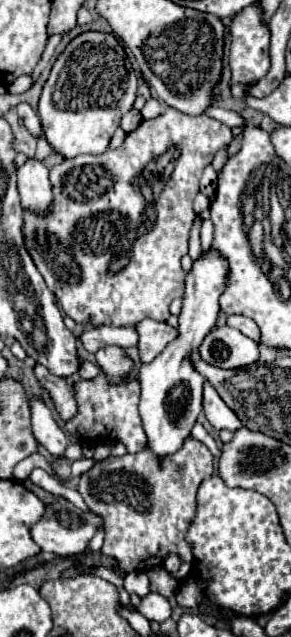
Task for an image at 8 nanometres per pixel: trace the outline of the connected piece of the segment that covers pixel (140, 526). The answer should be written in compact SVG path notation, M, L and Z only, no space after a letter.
M188 439L188 443L184 443L184 447L176 455L172 455L172 459L164 459L164 463L160 463L160 459L144 449L136 455L108 457L80 477L78 491L82 499L92 513L104 519L106 537L100 553L116 561L116 575L124 577L132 571L148 571L152 567L160 567L168 553L178 553L182 561L192 561L192 549L188 547L188 543L184 543L184 531L188 531L188 523L192 523L192 515L196 513L196 489L212 473L214 457L208 447L196 439Z

